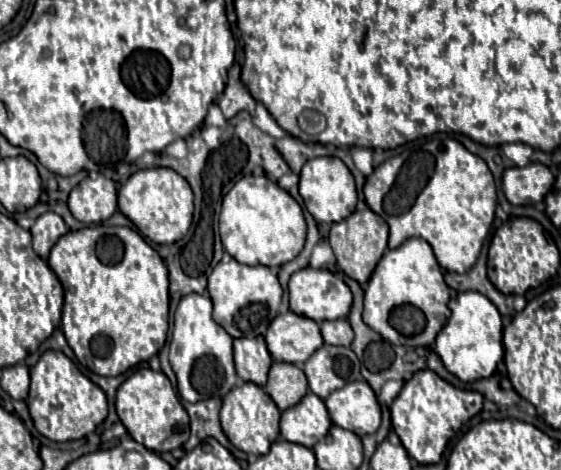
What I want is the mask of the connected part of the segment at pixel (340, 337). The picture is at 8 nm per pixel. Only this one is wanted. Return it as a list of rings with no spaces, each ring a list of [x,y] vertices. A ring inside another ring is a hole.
[[[345,318],[343,320],[321,322],[321,334],[323,334],[323,340],[327,344],[349,346],[353,342],[353,328],[349,326],[349,322]]]

